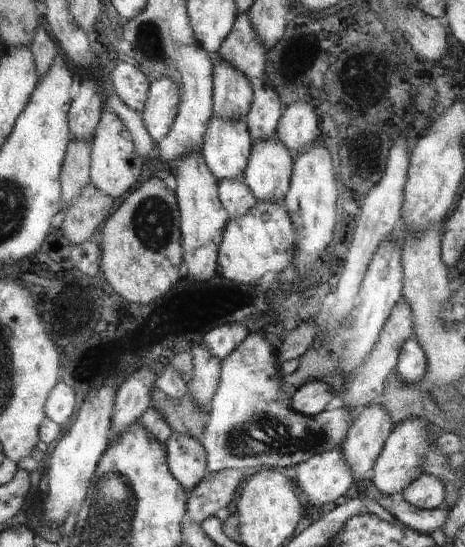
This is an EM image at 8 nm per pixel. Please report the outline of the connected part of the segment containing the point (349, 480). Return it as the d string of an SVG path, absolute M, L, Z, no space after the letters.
M340 447L295 466L293 480L305 501L320 505L337 501L357 482Z

